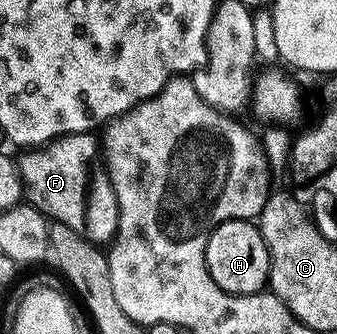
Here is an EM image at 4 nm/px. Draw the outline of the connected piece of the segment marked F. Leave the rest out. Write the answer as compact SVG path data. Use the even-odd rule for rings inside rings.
M75 132L53 139L45 146L31 147L23 151L26 153L22 157L17 157L16 169L22 181L25 199L43 216L82 233L87 240L106 242L113 237L114 230L118 227L118 207L115 204L115 194L110 186L109 177L102 176L98 182L98 212L86 212L86 163L96 156L96 140L92 137L93 135L85 132Z

